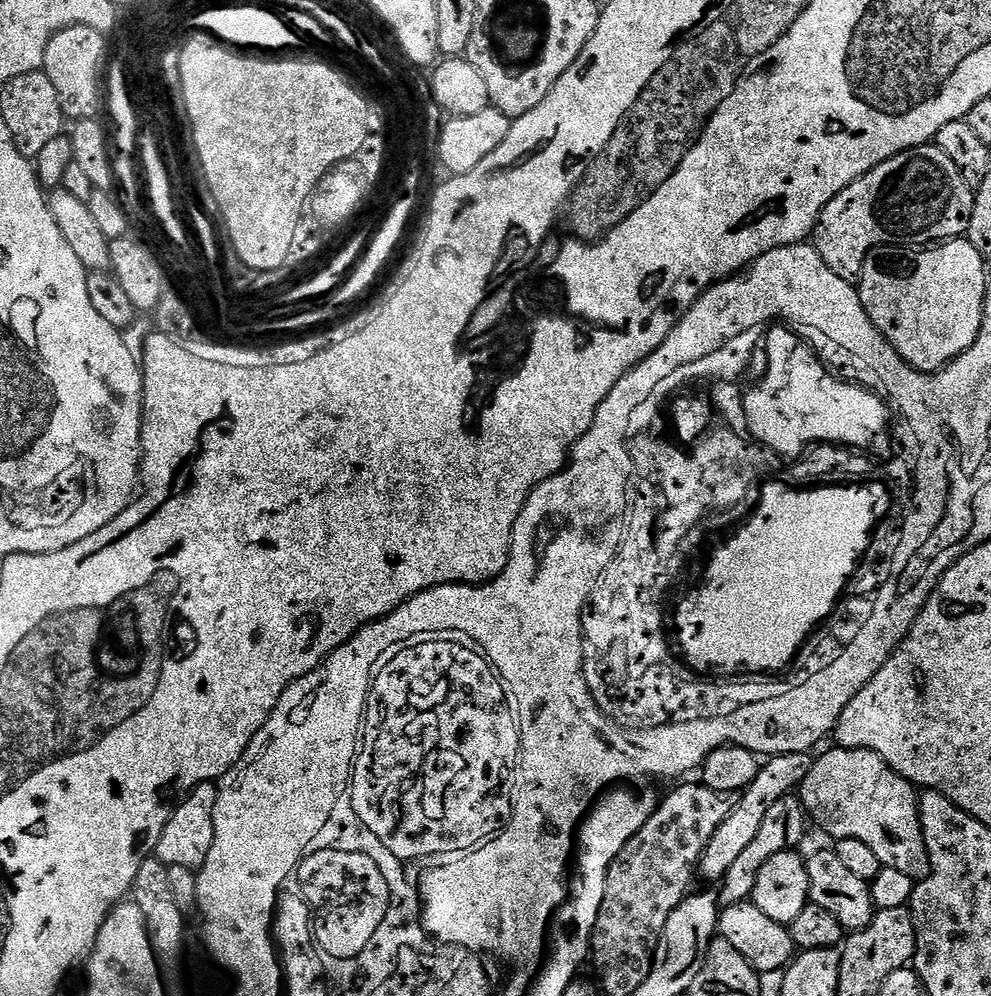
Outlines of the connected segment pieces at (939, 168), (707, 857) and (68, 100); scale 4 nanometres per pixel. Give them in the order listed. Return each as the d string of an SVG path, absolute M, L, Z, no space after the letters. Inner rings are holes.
M929 142L921 148L899 152L894 158L874 166L865 176L846 186L846 190L842 190L842 194L834 197L822 210L810 243L818 250L822 262L826 262L826 266L830 266L838 278L856 282L860 279L864 260L873 248L903 244L932 246L937 242L963 237L970 226L975 201L973 185L967 184L958 166L954 166L954 162L950 162L950 158L946 158L946 154L942 154L935 143Z
M795 752L767 757L760 765L758 778L754 778L754 782L750 782L750 786L739 793L730 814L726 814L726 822L722 822L718 830L714 830L714 838L710 838L710 846L706 846L704 856L700 860L699 875L713 882L723 880L726 870L730 870L730 865L738 859L738 854L743 854L746 846L750 846L750 841L758 834L758 829L762 827L762 821L765 820L766 813L770 811L770 806L774 806L778 798L799 789L806 774L810 774L813 763L812 752Z
M71 24L64 28L46 46L43 72L54 82L54 91L62 102L62 110L69 121L90 120L102 108L106 96L110 40L105 33L90 30L90 26Z

